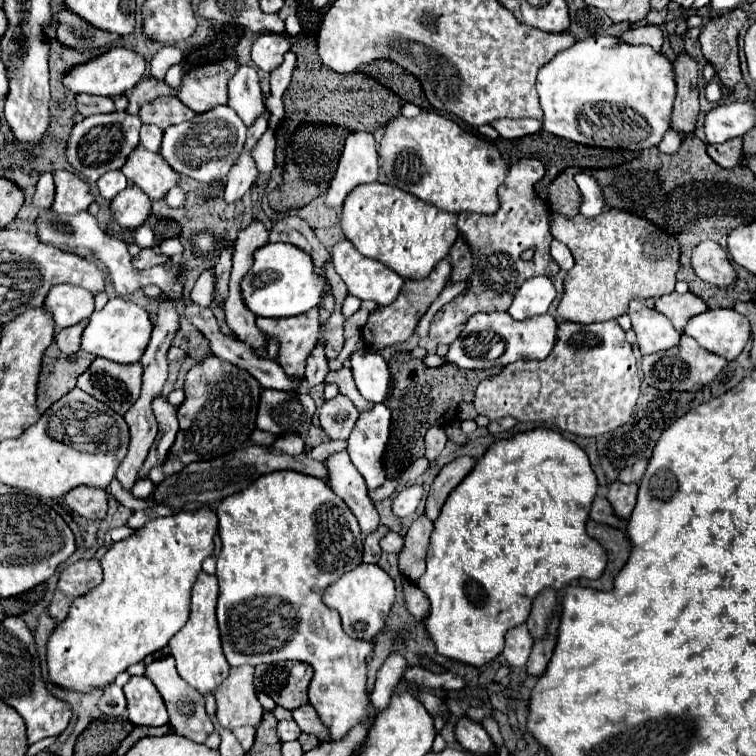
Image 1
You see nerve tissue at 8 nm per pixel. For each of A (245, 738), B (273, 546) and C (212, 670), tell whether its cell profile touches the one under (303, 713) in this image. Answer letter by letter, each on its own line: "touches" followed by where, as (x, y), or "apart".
A: apart
B: touches (321, 720)
C: apart

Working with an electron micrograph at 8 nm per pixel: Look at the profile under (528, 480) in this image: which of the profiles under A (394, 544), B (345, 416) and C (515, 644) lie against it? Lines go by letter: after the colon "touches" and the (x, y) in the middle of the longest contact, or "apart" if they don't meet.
A: apart
B: apart
C: touches (505, 634)

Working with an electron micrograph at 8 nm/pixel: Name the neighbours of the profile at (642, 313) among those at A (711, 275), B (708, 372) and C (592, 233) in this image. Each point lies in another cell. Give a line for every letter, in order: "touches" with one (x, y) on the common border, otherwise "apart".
A: apart
B: touches (664, 349)
C: touches (633, 299)

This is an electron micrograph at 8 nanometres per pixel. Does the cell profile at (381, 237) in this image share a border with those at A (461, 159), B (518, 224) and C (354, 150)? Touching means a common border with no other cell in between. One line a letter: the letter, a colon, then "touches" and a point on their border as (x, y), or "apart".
A: touches (422, 199)
B: touches (457, 226)
C: touches (351, 190)

